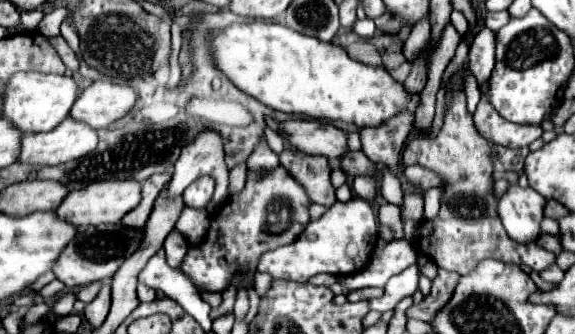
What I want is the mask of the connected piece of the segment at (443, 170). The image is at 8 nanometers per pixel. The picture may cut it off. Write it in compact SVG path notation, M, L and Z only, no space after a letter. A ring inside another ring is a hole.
M465 66L451 78L455 96L449 104L445 124L437 138L429 138L427 132L421 136L411 136L401 154L403 166L423 166L433 170L441 176L445 186L439 216L433 220L423 220L415 228L411 244L439 268L459 274L473 272L473 268L477 268L477 264L485 258L525 264L535 272L541 272L555 262L555 254L543 250L535 242L529 246L513 242L497 218L497 198L493 196L493 150L491 144L477 132L473 116L467 112L463 94L463 70Z

